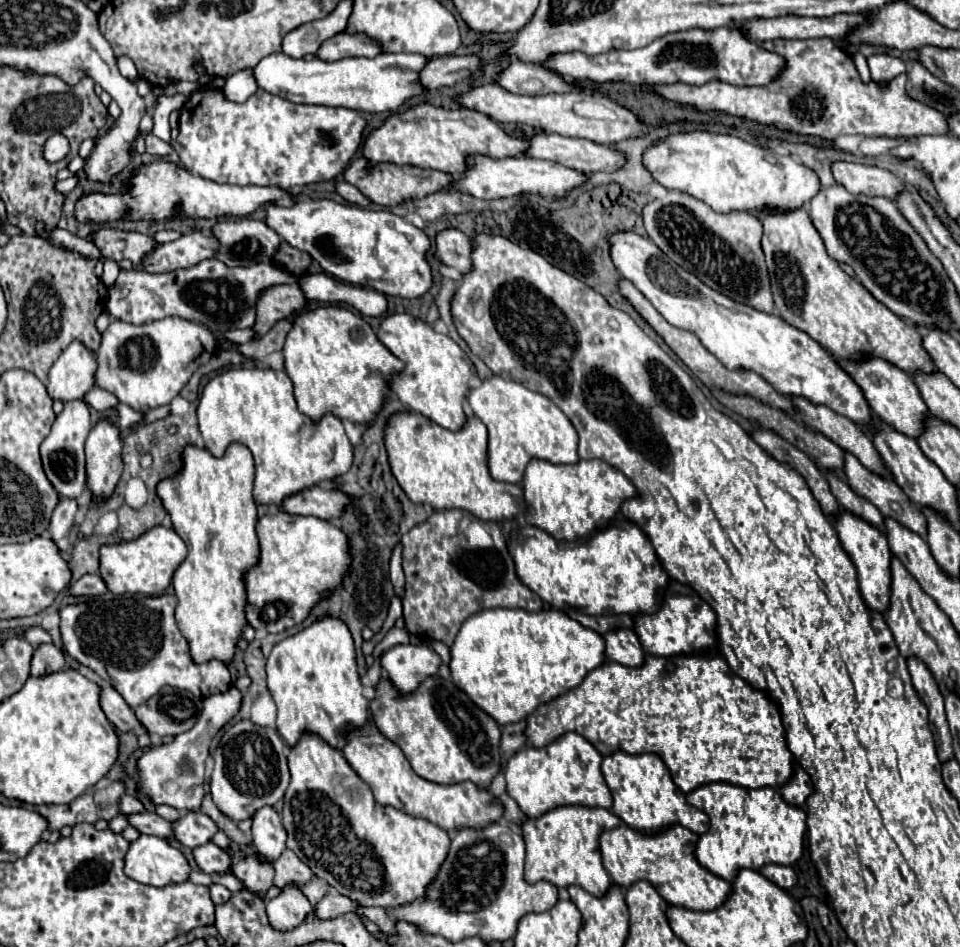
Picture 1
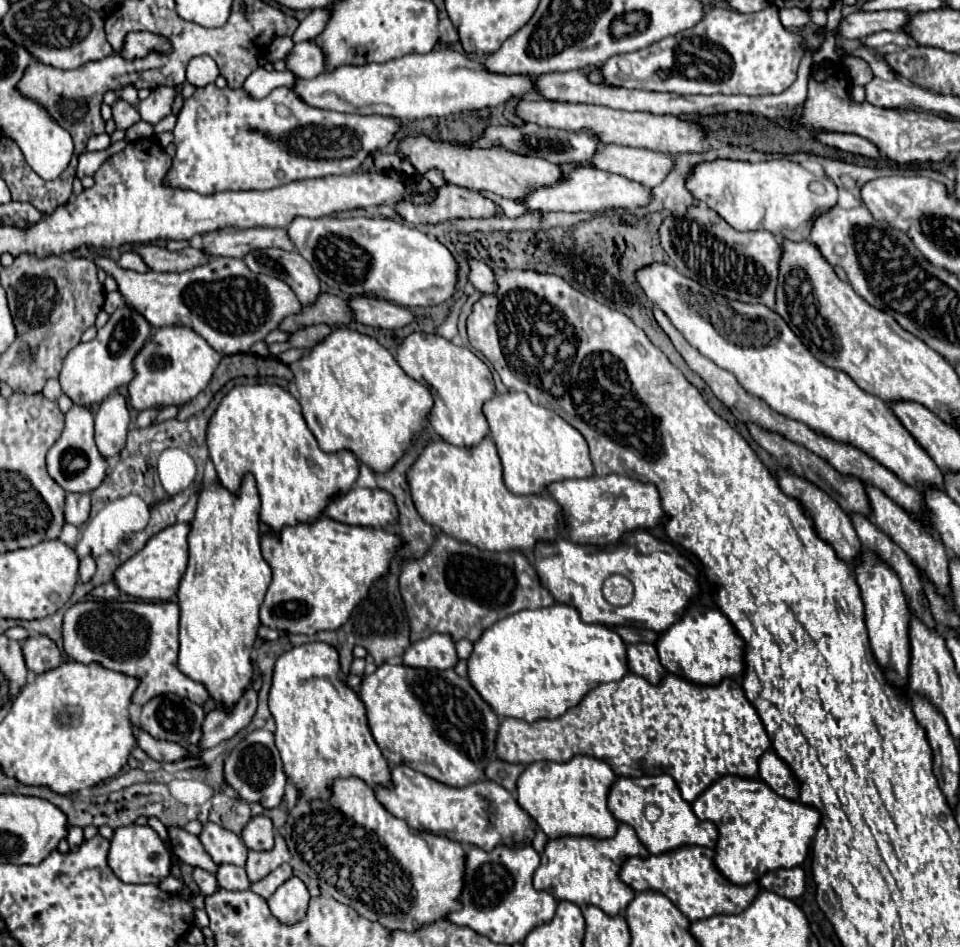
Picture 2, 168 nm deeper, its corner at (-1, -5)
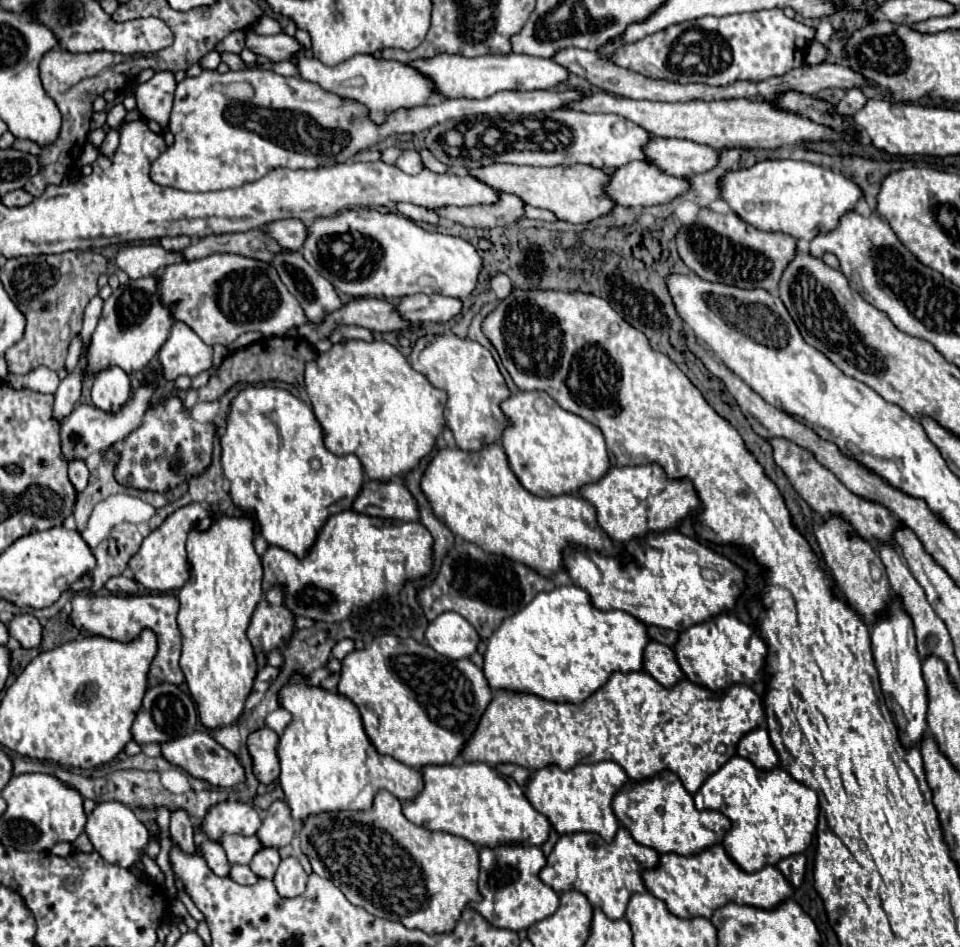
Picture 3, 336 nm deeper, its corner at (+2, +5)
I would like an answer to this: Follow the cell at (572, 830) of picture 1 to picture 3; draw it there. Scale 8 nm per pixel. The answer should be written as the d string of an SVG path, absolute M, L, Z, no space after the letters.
M619 827L611 843L603 841L597 833L569 833L561 835L561 839L555 843L539 877L553 891L563 893L575 889L583 893L593 907L599 907L609 919L621 919L625 915L629 897L645 891L641 869L657 865L657 857L659 853L655 849L637 843L625 827Z

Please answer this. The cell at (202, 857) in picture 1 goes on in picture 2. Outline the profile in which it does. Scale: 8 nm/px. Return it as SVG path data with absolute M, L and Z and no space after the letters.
M220 865L216 879L218 879L218 885L228 891L246 891L250 887L250 881L248 881L246 871L242 867Z

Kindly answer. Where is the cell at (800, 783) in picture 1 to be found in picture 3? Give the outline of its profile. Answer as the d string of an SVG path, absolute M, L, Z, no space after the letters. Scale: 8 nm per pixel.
M759 727L759 729L747 733L737 747L737 755L749 759L761 771L771 771L771 769L779 767L779 757L769 741L765 727Z

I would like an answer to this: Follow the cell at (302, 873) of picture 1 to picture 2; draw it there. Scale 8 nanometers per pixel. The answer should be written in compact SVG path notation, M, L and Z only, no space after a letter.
M284 863L284 865L280 865L278 869L274 869L274 871L270 871L264 879L260 879L260 881L256 881L256 883L252 883L252 891L254 893L258 893L258 895L262 895L264 899L268 899L286 879L290 879L292 877L292 867L288 865L288 863Z

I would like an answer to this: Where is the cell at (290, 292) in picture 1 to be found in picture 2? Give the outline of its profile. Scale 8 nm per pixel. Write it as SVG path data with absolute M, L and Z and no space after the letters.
M322 293L312 307L304 307L300 315L292 315L284 319L284 323L280 323L280 329L294 333L308 325L324 323L330 327L340 327L340 325L348 325L350 321L352 321L352 309L348 307L348 301L336 295Z

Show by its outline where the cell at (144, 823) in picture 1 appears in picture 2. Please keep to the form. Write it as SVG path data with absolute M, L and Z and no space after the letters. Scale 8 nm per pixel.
M168 829L172 841L174 841L174 853L180 861L192 865L192 867L202 867L206 869L208 873L216 875L218 871L218 865L212 861L212 857L206 853L202 841L196 837L196 835L190 835L188 831L184 829Z

